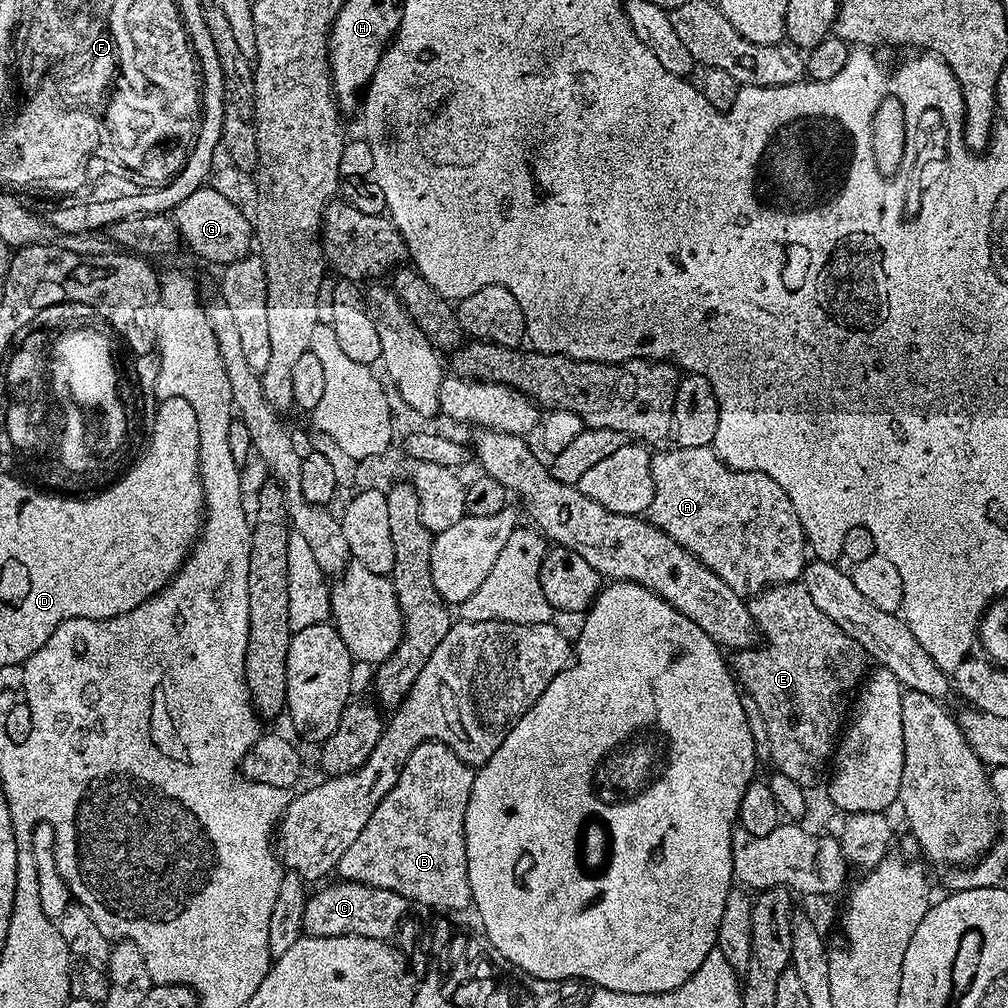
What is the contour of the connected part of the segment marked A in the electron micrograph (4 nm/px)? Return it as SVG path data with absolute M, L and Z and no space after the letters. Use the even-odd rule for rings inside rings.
M672 446L667 450L657 451L651 457L650 465L652 468L652 481L654 482L654 498L650 502L647 515L650 517L651 525L660 528L678 546L696 556L714 574L718 574L718 578L722 578L722 582L726 582L726 586L730 586L734 591L744 594L747 593L747 588L763 590L773 584L794 584L803 577L806 563L806 557L804 557L804 552L806 556L804 527L790 502L790 498L784 493L782 486L778 486L778 482L774 482L770 477L762 475L761 472L739 472L734 470L728 464L723 464L720 461L715 448L711 446L705 448L677 448Z

